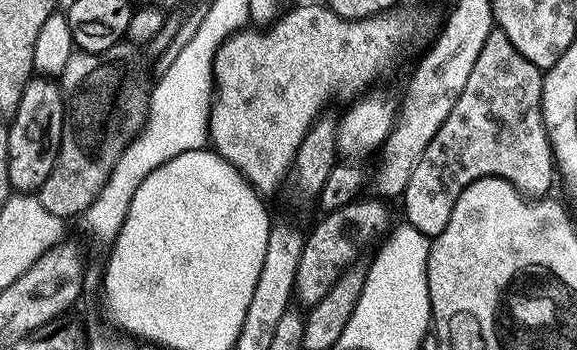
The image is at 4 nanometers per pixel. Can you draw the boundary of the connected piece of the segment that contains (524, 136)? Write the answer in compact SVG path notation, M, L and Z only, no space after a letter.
M494 27L487 35L487 41L475 60L455 107L427 145L406 185L403 202L405 201L404 220L408 225L415 227L427 238L438 237L447 227L447 219L451 219L454 201L459 199L467 186L484 177L503 179L530 199L541 199L548 194L545 192L552 187L553 177L555 181L555 162L541 114L542 80L543 70L535 67L535 63L523 59L523 55L515 51L511 39L507 39L501 29Z

